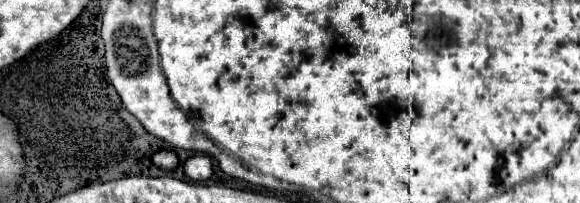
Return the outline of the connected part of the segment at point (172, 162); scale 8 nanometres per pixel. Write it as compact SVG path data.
M162 149L162 151L158 151L158 153L152 155L152 163L154 163L156 167L164 169L164 171L174 171L174 169L178 167L178 157L176 157L174 151Z

